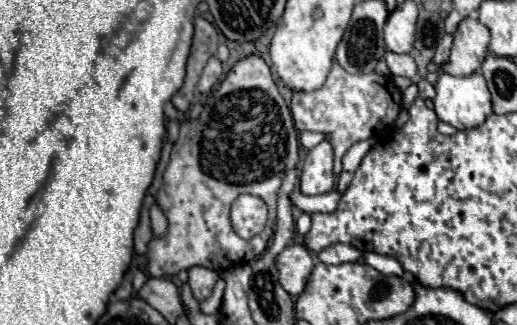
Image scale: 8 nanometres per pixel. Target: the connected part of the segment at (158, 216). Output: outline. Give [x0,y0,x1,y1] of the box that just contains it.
[150,204,168,236]

